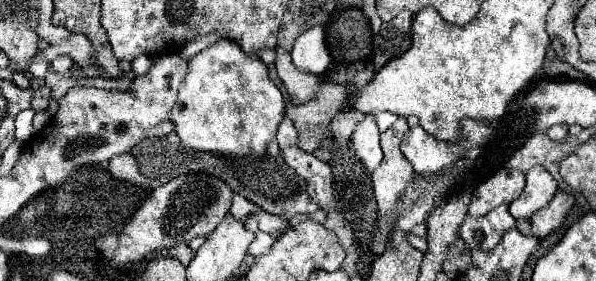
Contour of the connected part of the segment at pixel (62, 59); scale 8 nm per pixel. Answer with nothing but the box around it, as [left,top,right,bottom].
[51,56,73,74]

